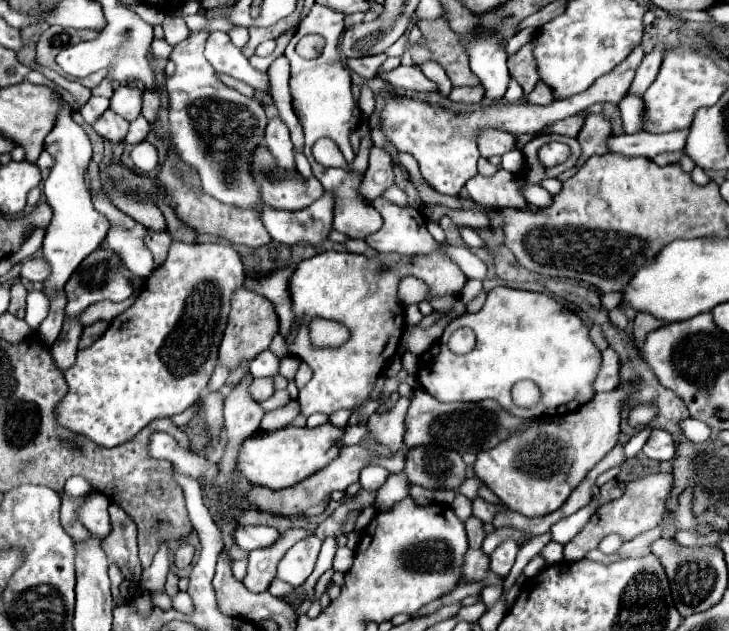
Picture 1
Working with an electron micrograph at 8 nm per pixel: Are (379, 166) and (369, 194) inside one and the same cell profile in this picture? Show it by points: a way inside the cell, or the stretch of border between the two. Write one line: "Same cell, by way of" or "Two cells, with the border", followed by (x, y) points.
Same cell, by way of (373, 169), (368, 183)

